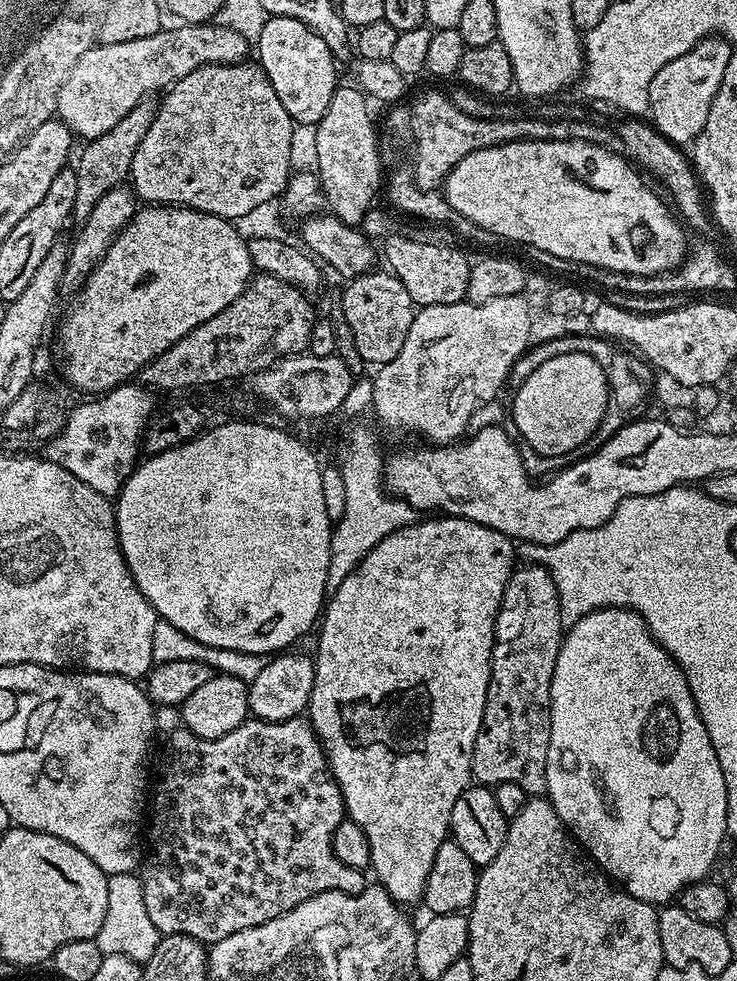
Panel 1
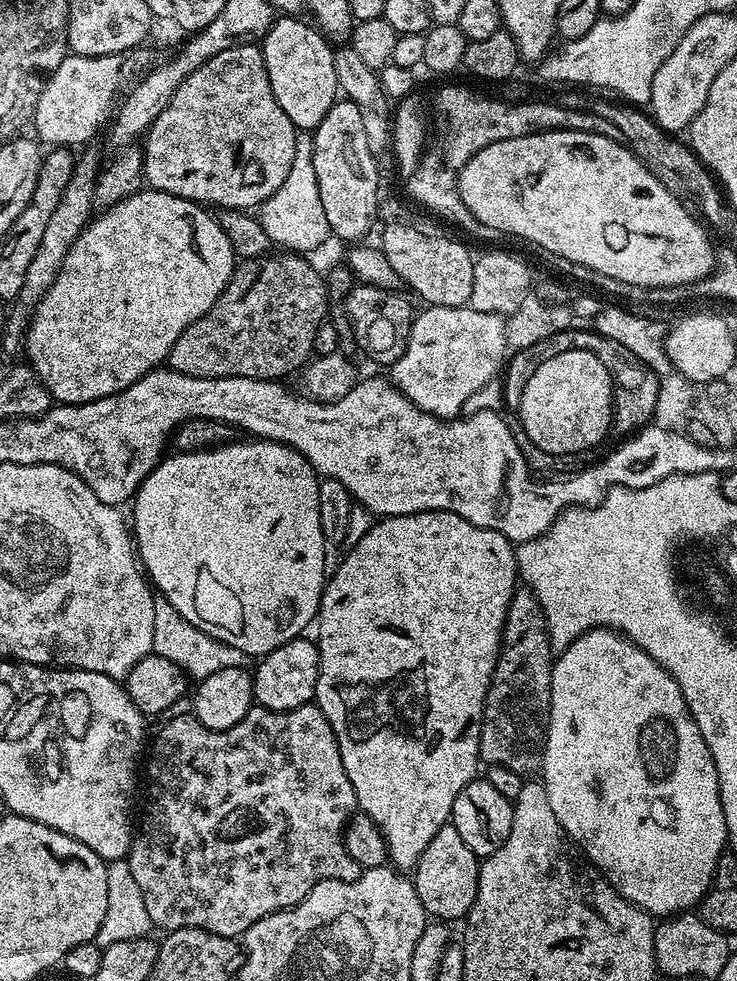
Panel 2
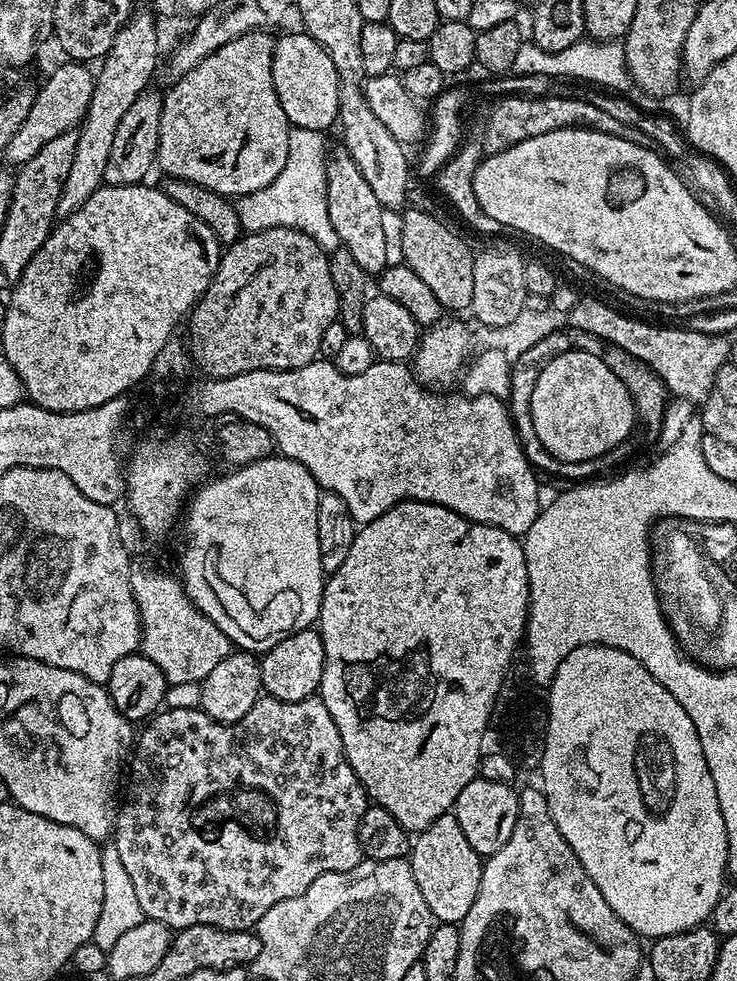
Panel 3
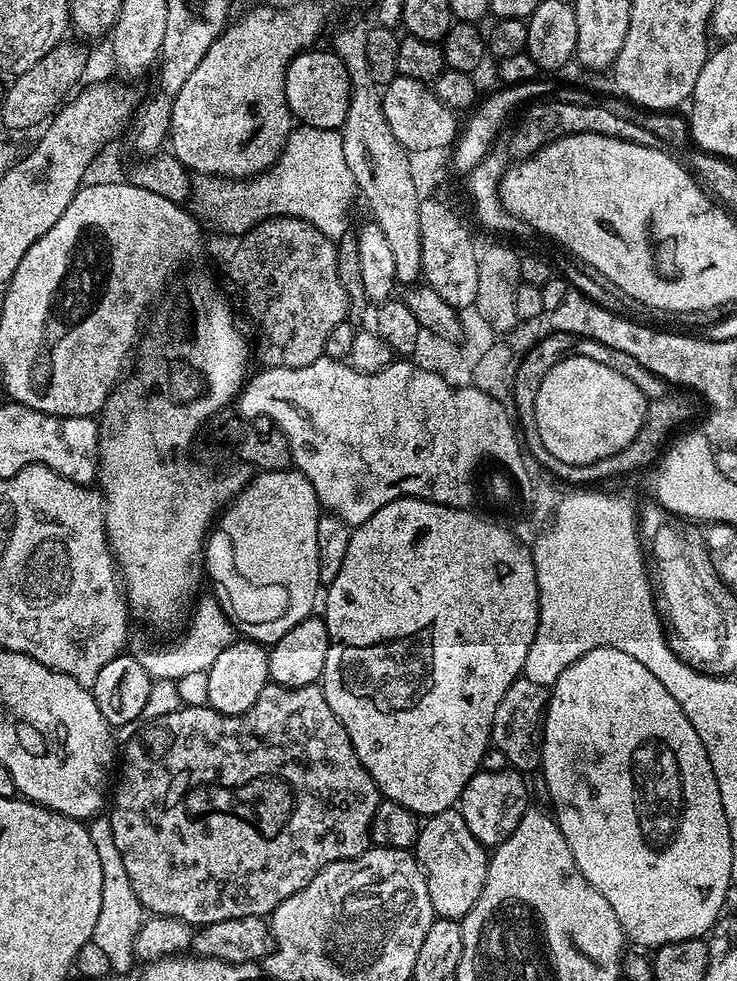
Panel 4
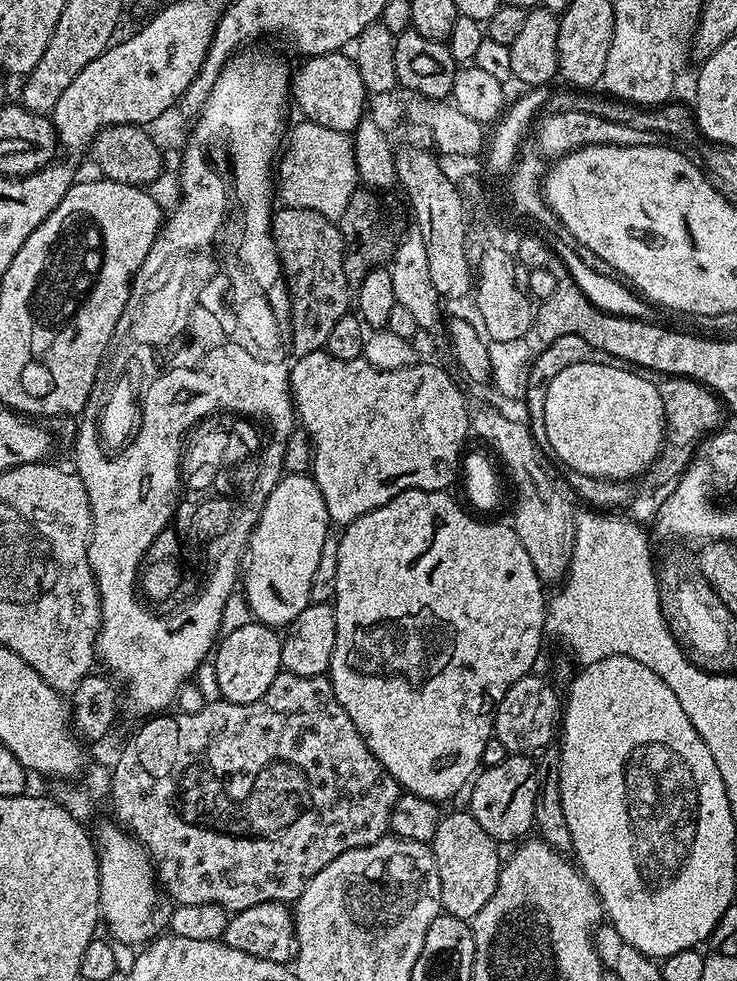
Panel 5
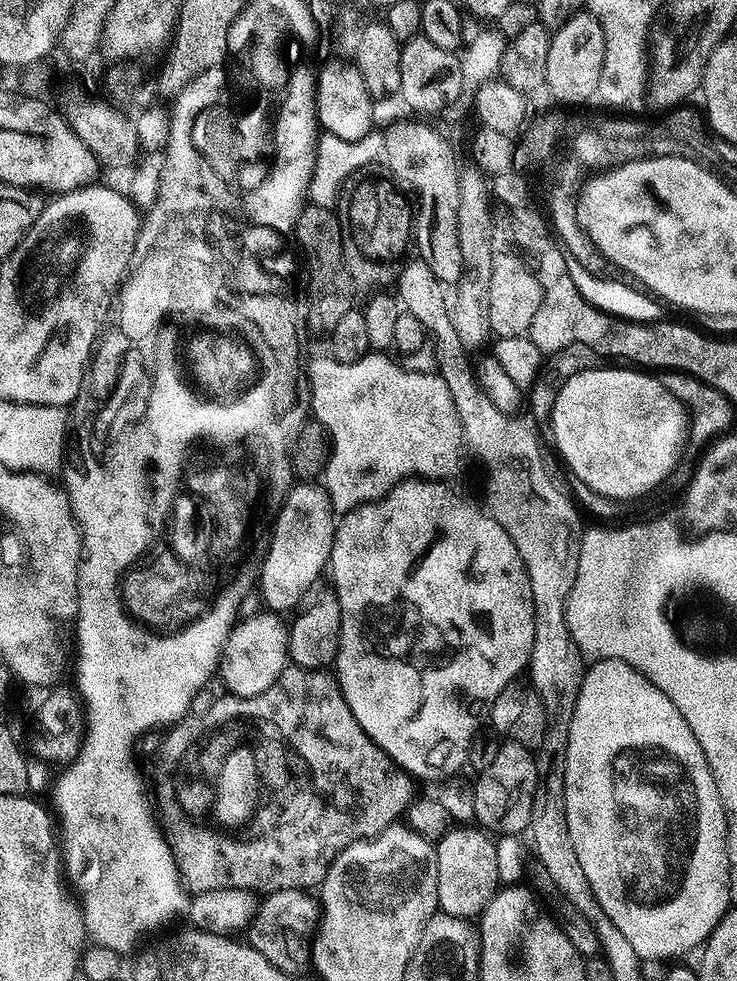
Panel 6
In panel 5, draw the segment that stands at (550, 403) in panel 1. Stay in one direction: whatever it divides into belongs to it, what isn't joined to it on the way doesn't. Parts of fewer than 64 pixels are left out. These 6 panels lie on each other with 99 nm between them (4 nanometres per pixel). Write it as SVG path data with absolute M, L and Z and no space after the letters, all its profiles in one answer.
M578 362L578 366L569 366L554 378L554 382L550 382L550 390L546 390L547 447L552 448L553 454L565 464L565 469L621 482L635 481L635 476L643 477L647 473L664 444L666 427L659 387L647 378L628 366Z

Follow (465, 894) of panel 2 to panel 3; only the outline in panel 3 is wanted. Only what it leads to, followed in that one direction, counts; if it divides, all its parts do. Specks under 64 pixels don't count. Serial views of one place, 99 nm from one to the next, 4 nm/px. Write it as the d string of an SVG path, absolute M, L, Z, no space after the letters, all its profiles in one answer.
M456 815L434 818L430 826L418 833L412 841L410 863L414 870L414 882L418 882L422 898L426 898L433 921L459 926L466 914L470 914L474 898L478 898L484 865L474 846L470 846L466 834L462 834L462 826L458 826Z

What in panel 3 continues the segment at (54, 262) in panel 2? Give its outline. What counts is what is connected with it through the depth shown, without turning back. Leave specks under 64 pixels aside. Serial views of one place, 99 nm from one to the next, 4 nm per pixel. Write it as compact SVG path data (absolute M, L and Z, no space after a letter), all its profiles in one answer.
M133 11L132 17L118 30L110 50L99 61L100 73L97 71L92 85L92 97L88 113L84 115L82 125L78 130L78 146L74 150L74 163L70 165L70 174L66 174L66 182L62 186L62 194L58 198L56 207L57 217L63 218L74 214L74 210L81 208L90 198L90 194L97 192L104 184L104 175L106 174L106 162L110 158L110 146L114 146L114 133L118 130L118 122L122 122L122 114L134 106L134 98L138 98L149 87L152 75L156 72L156 63L160 60L162 49L158 42L157 17L151 11L140 12Z

